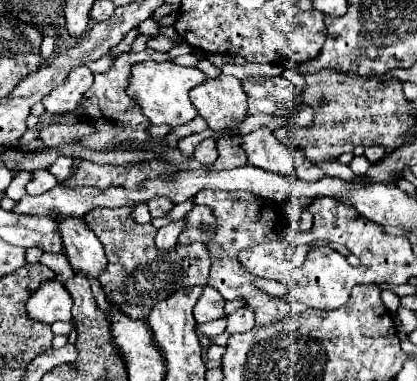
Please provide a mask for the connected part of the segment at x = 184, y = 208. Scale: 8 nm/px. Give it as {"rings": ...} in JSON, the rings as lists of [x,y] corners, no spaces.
{"rings":[[[190,197],[190,199],[186,200],[182,204],[175,205],[166,216],[161,218],[152,218],[151,223],[156,229],[160,229],[172,221],[183,219],[192,207],[194,207],[194,197]]]}

